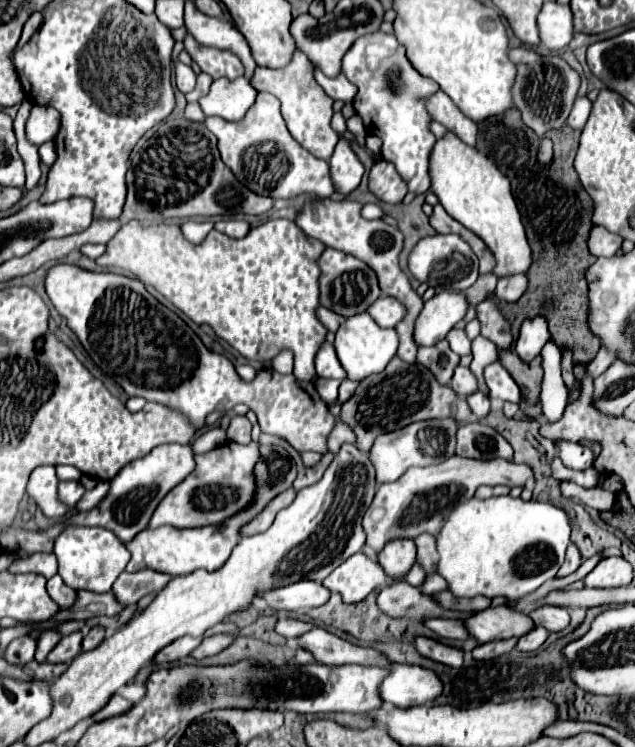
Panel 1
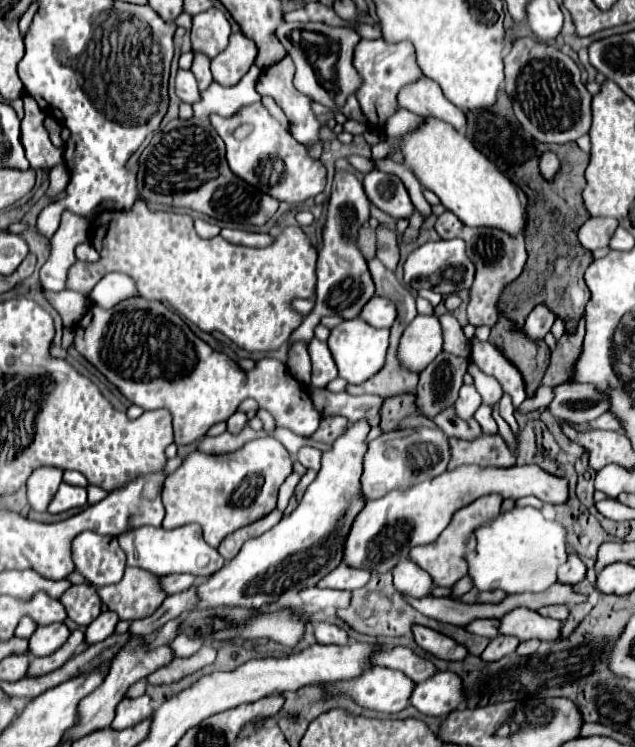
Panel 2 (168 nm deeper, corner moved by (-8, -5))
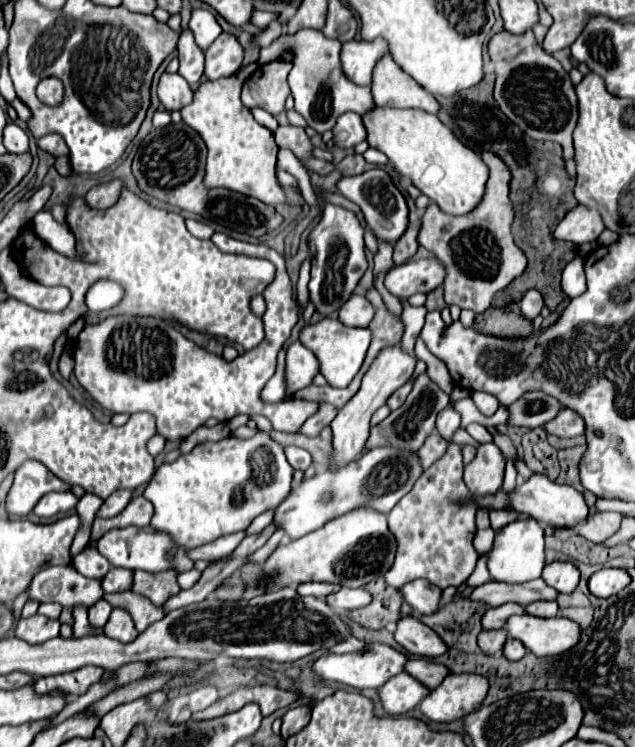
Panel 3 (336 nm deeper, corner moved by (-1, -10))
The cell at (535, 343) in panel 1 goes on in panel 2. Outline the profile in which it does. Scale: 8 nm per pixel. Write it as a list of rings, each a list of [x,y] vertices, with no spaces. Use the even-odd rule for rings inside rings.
[[[536,305],[530,315],[526,317],[524,329],[530,335],[530,339],[544,339],[544,335],[550,331],[556,315],[546,307],[546,305]]]

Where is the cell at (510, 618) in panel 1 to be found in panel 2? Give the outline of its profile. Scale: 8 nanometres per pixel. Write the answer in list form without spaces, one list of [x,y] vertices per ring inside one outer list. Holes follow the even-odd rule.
[[[518,607],[502,617],[500,633],[518,637],[520,641],[538,639],[538,641],[556,641],[560,637],[562,623],[552,617],[542,617],[538,611]]]

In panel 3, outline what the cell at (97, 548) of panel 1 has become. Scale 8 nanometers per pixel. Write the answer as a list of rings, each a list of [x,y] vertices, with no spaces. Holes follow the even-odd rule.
[[[87,544],[75,558],[73,558],[73,568],[83,574],[85,578],[93,580],[103,580],[105,574],[111,570],[109,560],[97,550],[95,544]]]

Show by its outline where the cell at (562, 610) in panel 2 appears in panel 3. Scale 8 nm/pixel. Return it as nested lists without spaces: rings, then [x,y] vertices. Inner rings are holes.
[[[531,602],[525,608],[525,612],[531,616],[539,616],[539,618],[553,618],[553,616],[557,616],[559,606],[557,606],[557,602]]]

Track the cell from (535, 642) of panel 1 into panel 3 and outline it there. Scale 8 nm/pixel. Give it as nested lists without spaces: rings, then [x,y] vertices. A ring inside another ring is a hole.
[[[507,638],[505,642],[505,648],[503,648],[503,654],[507,660],[519,660],[527,654],[525,646],[519,642],[519,640],[513,640],[513,638]]]

